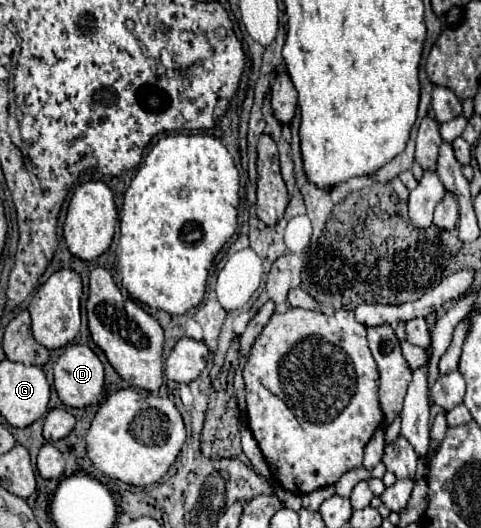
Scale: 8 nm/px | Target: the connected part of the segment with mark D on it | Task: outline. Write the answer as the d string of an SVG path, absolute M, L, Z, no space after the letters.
M69 345L65 351L59 355L59 359L53 365L53 375L55 375L55 389L59 399L69 405L69 407L87 407L99 401L99 395L103 391L103 363L95 355L93 349L87 345Z

